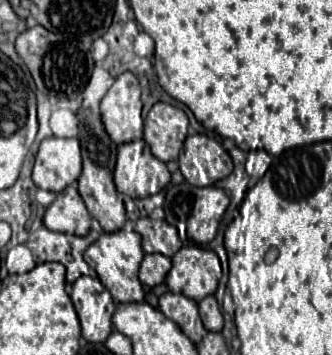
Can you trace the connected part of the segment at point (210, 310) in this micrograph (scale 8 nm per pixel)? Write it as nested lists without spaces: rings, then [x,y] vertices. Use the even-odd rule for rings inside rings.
[[[207,296],[199,302],[199,314],[201,314],[203,326],[209,332],[221,332],[223,330],[223,314],[221,314],[221,308],[219,308],[215,296]]]

